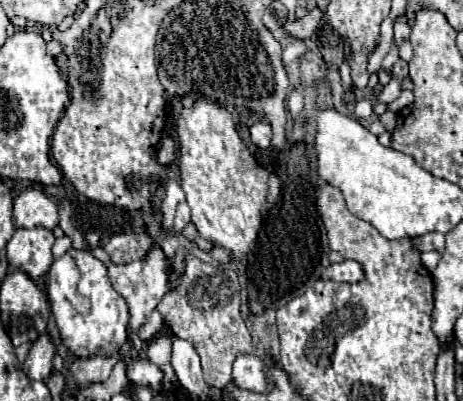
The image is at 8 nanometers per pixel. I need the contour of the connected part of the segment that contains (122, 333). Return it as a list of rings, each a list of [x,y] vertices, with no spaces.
[[[71,247],[63,257],[53,261],[47,273],[47,297],[61,333],[61,341],[71,355],[79,359],[95,355],[109,357],[115,355],[127,339],[127,301],[113,289],[107,267],[89,251]]]

